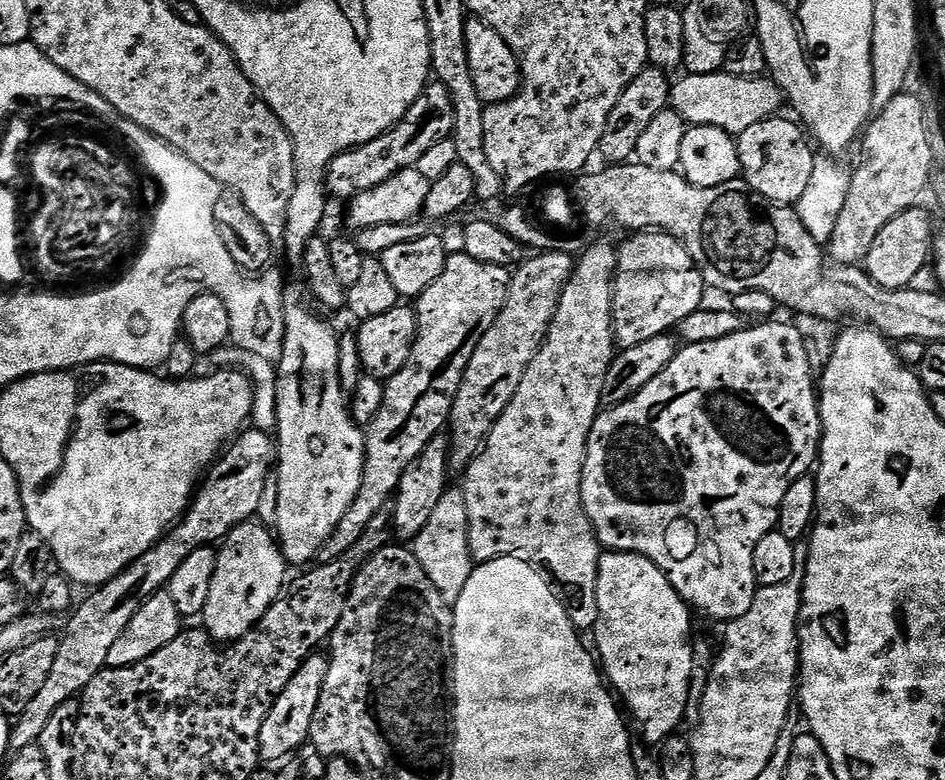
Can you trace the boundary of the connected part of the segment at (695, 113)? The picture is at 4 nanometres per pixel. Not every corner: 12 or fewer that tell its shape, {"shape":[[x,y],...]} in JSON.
{"shape":[[681,75],[670,107],[739,138],[782,104],[764,76]]}

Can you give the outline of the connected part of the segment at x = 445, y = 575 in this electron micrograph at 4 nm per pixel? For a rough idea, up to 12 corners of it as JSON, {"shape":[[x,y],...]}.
{"shape":[[449,490],[414,551],[450,605],[474,561],[463,491]]}

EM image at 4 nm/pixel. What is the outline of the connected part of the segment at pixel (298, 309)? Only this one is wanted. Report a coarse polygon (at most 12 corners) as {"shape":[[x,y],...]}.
{"shape":[[284,290],[275,535],[308,566],[358,498],[336,332]]}

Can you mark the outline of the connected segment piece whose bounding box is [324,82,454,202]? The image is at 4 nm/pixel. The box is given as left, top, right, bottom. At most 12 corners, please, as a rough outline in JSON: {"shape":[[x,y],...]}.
{"shape":[[444,84],[424,93],[394,127],[338,154],[327,195],[347,202],[416,167],[451,137]]}

